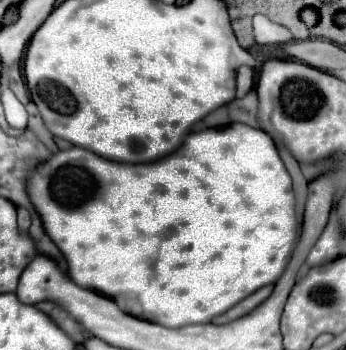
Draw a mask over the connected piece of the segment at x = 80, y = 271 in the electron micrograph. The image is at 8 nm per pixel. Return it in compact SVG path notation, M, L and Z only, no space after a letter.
M230 123L228 127L222 127L222 129L206 129L206 131L200 131L200 133L190 133L188 139L184 141L184 145L182 145L176 153L172 153L172 155L168 155L168 157L164 157L164 159L160 159L160 161L156 161L156 163L142 163L142 165L112 163L112 161L100 159L98 155L94 155L94 153L90 153L90 151L84 151L84 149L80 149L80 147L70 147L70 149L66 149L66 151L60 151L60 153L56 153L56 155L52 155L46 163L42 163L40 167L34 169L34 173L32 173L30 181L28 181L28 193L30 193L30 199L32 199L32 203L36 205L36 209L38 209L38 213L40 213L40 219L42 219L42 223L44 223L44 229L46 229L48 237L58 245L58 249L60 249L62 255L66 257L66 261L68 261L68 273L70 273L70 277L72 277L72 281L74 281L76 285L80 285L80 287L84 287L84 289L90 289L90 291L96 291L96 293L100 293L100 295L104 295L104 297L116 299L118 307L120 307L124 313L128 313L128 315L134 315L134 317L144 319L144 321L160 323L160 325L170 327L170 329L178 329L178 327L186 327L186 325L204 325L204 323L212 323L214 317L226 313L228 309L232 309L236 303L240 303L242 299L246 299L246 297L252 295L254 291L258 291L258 289L262 289L262 287L266 287L266 285L276 283L276 281L282 277L282 273L286 271L286 267L288 267L288 263L290 263L290 257L292 257L292 253L294 253L294 249L296 249L296 243L298 243L296 197L294 197L294 191L292 191L292 179L290 179L290 175L288 175L288 171L286 171L286 167L284 167L280 155L278 155L278 149L276 149L274 141L270 139L270 135L264 133L262 129L254 129L254 127L248 127L248 125L242 125L242 123Z

